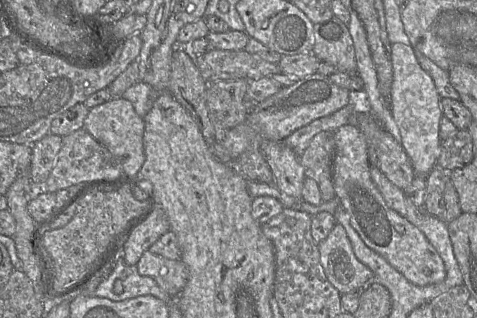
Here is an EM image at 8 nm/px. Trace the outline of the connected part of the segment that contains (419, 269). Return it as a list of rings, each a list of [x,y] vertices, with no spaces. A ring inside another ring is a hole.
[[[346,124],[334,131],[335,153],[332,177],[336,198],[349,216],[362,241],[384,257],[408,281],[417,286],[441,283],[446,277],[444,262],[425,235],[410,221],[390,208],[370,176],[368,144],[358,127]]]

